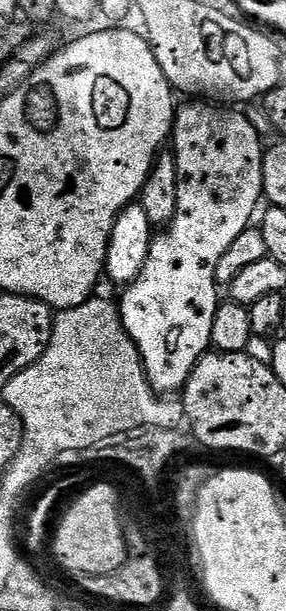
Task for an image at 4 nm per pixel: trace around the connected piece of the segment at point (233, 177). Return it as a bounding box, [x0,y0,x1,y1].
[119,101,266,397]

